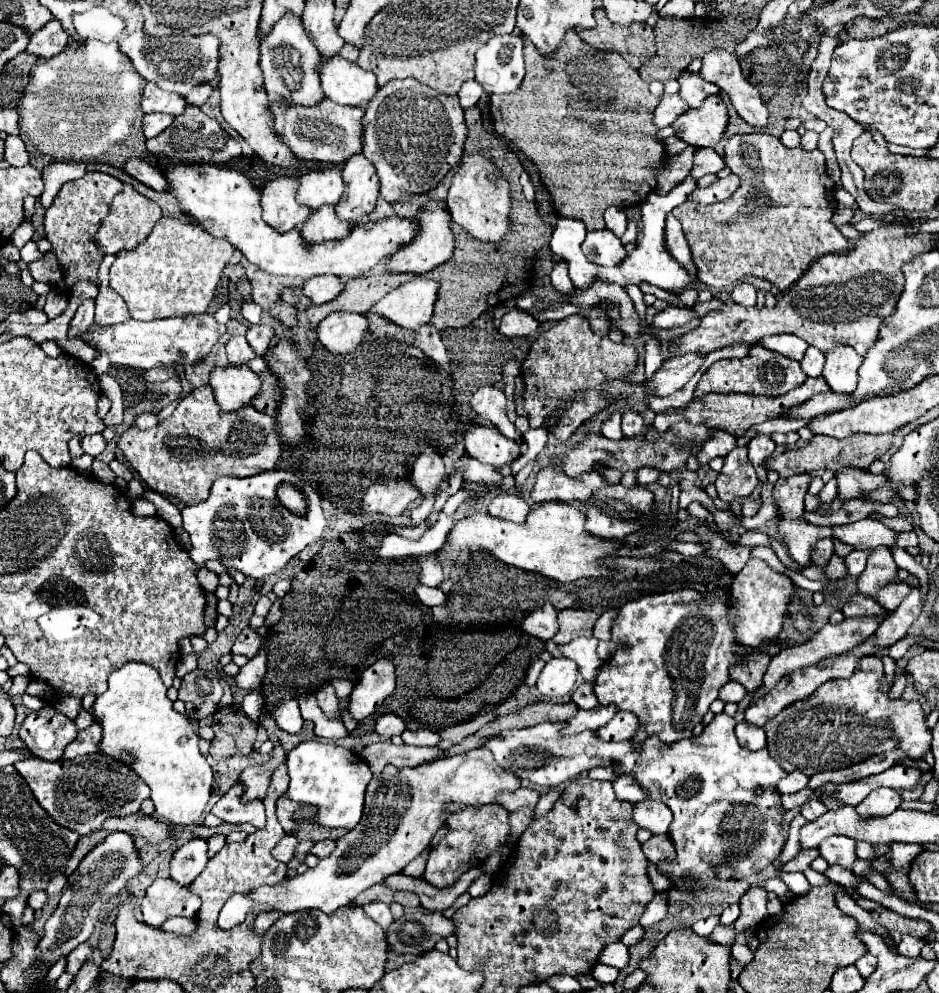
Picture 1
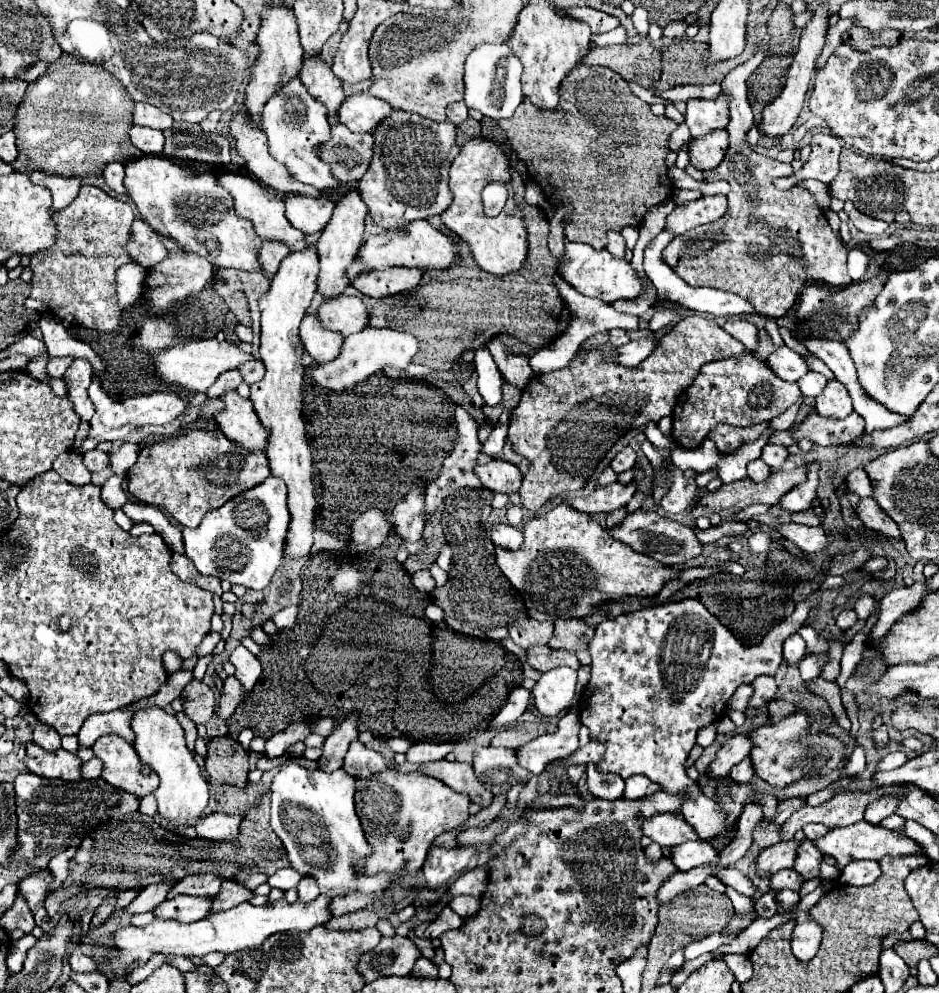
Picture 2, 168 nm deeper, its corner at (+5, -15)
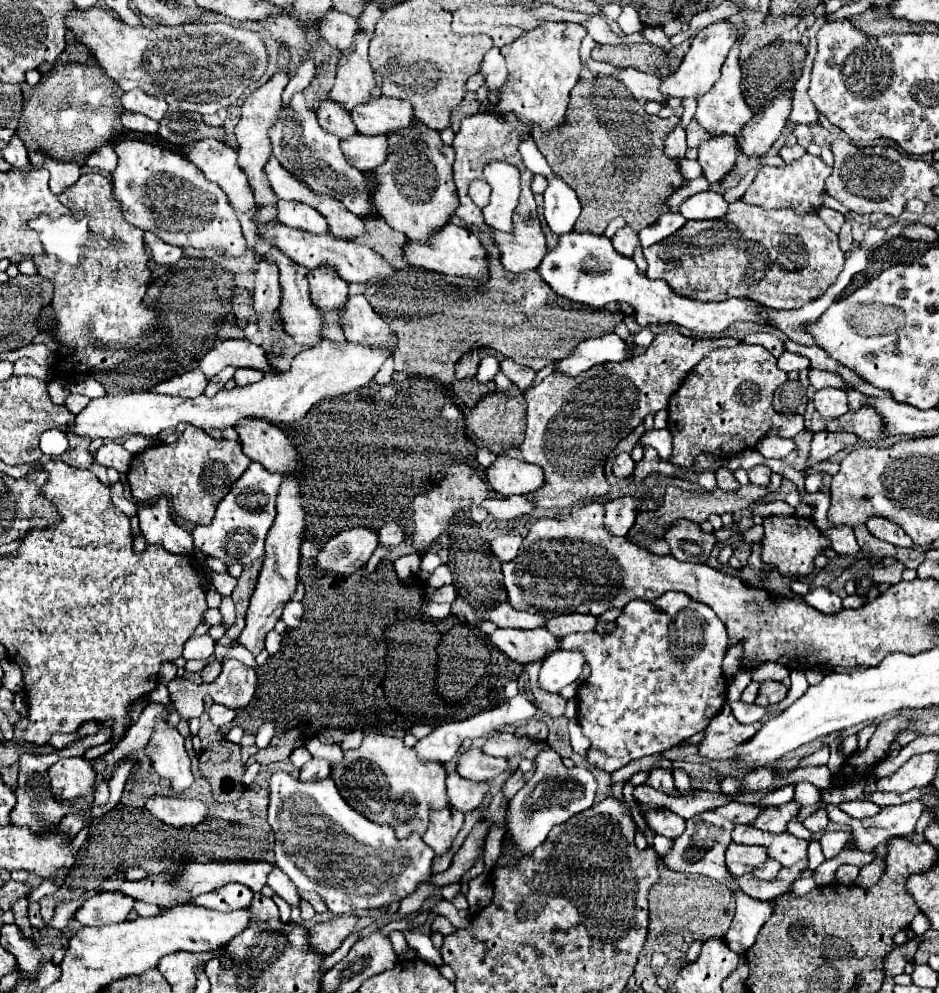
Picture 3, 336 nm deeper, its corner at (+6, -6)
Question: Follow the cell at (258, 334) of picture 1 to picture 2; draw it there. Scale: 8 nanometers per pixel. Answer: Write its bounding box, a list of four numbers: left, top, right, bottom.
[238,359,264,385]

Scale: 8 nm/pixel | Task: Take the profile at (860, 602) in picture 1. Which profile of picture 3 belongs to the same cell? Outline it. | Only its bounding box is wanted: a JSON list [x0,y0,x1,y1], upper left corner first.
[803,588,843,614]

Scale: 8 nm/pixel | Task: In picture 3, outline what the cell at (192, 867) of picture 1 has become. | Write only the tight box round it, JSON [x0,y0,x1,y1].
[75,892,135,926]

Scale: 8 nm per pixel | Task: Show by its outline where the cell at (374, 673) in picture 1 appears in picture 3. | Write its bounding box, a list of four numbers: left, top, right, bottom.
[301,760,331,780]

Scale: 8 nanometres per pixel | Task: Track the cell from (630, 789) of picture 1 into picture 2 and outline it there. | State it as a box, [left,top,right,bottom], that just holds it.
[626,775,660,799]

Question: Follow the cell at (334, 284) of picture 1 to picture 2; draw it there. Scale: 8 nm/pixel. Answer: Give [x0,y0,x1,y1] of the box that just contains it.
[318,295,368,337]

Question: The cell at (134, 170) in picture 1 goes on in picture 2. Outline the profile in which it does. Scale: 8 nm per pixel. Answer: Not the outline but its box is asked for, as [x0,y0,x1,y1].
[102,163,126,193]

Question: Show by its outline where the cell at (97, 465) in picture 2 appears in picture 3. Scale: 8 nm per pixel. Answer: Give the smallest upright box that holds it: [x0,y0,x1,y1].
[95,442,131,472]

